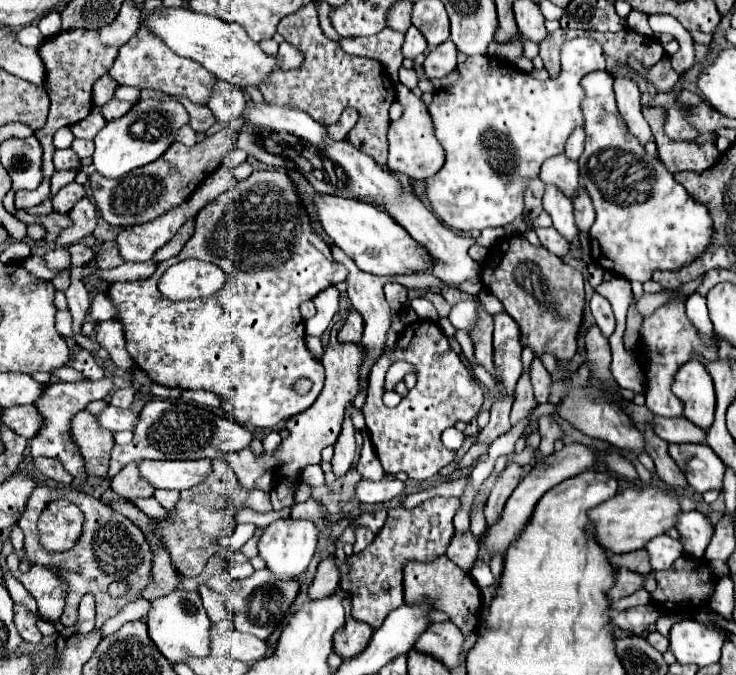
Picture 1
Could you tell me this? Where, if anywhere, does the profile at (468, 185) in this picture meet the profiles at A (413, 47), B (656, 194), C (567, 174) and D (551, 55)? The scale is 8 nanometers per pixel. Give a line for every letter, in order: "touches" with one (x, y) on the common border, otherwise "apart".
A: apart
B: touches (583, 92)
C: touches (554, 155)
D: touches (559, 59)

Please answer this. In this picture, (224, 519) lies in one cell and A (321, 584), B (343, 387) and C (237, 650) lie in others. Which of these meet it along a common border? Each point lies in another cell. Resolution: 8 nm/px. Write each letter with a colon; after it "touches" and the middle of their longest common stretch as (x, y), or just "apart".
A: apart
B: touches (236, 477)
C: apart

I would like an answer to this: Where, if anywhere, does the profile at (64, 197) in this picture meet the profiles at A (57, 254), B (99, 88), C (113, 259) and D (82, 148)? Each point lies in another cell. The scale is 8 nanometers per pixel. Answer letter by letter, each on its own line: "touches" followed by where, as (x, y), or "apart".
A: apart
B: apart
C: apart
D: apart

